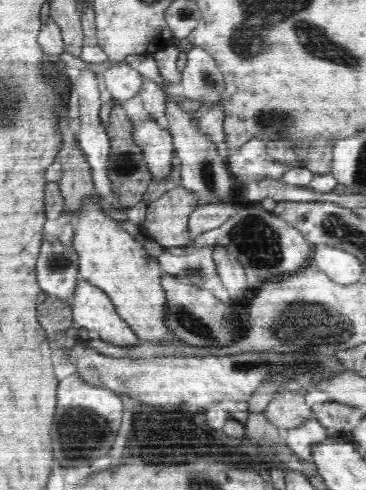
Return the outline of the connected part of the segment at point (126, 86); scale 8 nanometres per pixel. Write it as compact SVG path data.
M126 62L114 63L100 75L107 92L114 100L123 102L139 95L143 88L143 76Z

